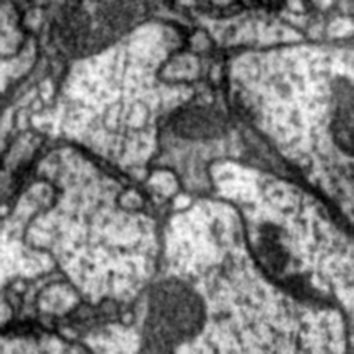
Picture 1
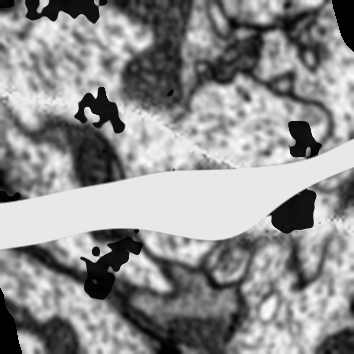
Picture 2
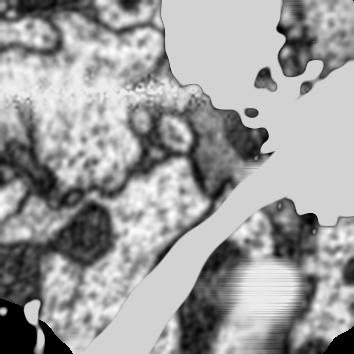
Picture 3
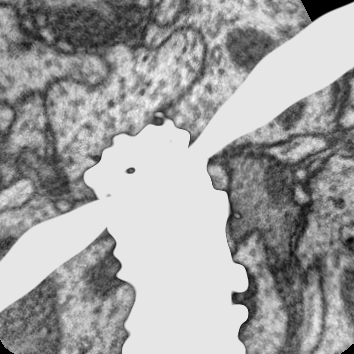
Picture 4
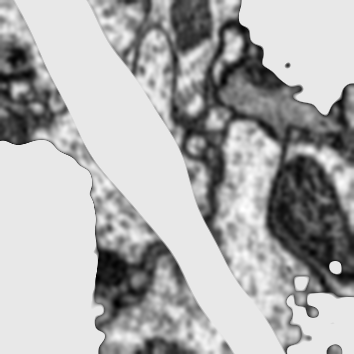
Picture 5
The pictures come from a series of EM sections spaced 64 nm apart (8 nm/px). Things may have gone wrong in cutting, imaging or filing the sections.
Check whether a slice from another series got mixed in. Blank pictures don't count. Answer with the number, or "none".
none

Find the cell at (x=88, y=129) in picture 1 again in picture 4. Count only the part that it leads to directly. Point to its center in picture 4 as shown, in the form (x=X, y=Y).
(x=255, y=32)

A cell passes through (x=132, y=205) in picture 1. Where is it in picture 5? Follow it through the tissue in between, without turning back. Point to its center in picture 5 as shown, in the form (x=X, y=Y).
(x=195, y=145)

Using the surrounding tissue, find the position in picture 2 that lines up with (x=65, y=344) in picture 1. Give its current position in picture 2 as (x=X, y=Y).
(x=252, y=22)

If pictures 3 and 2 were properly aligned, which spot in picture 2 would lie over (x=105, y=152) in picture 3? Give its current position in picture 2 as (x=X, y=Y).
(x=207, y=133)

